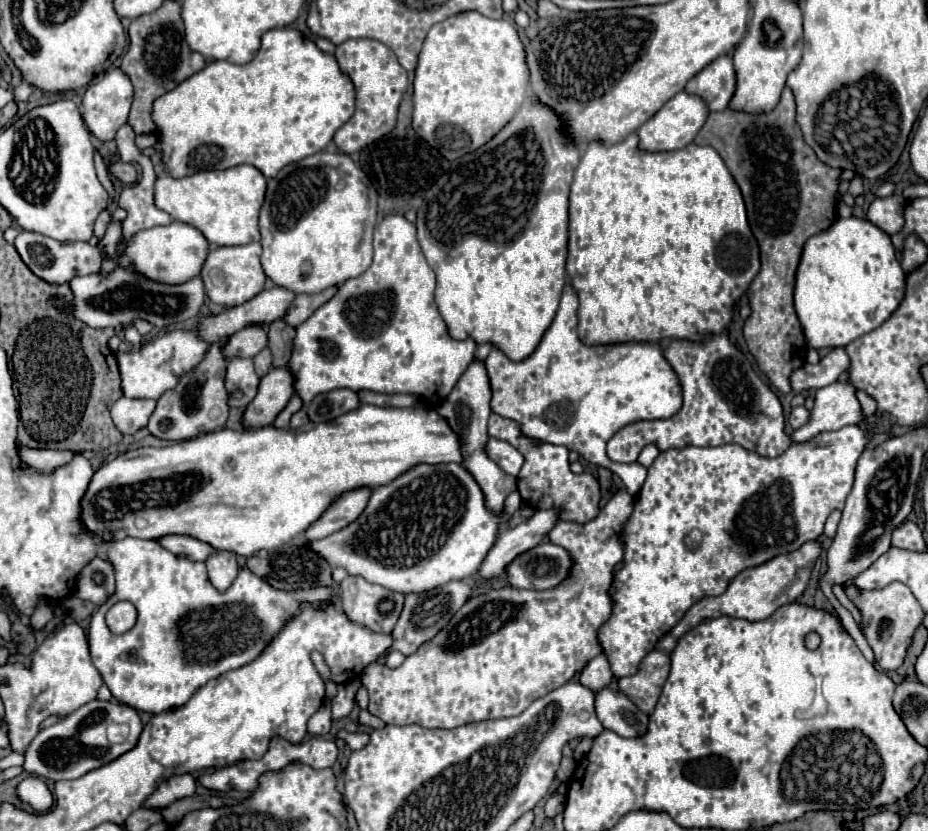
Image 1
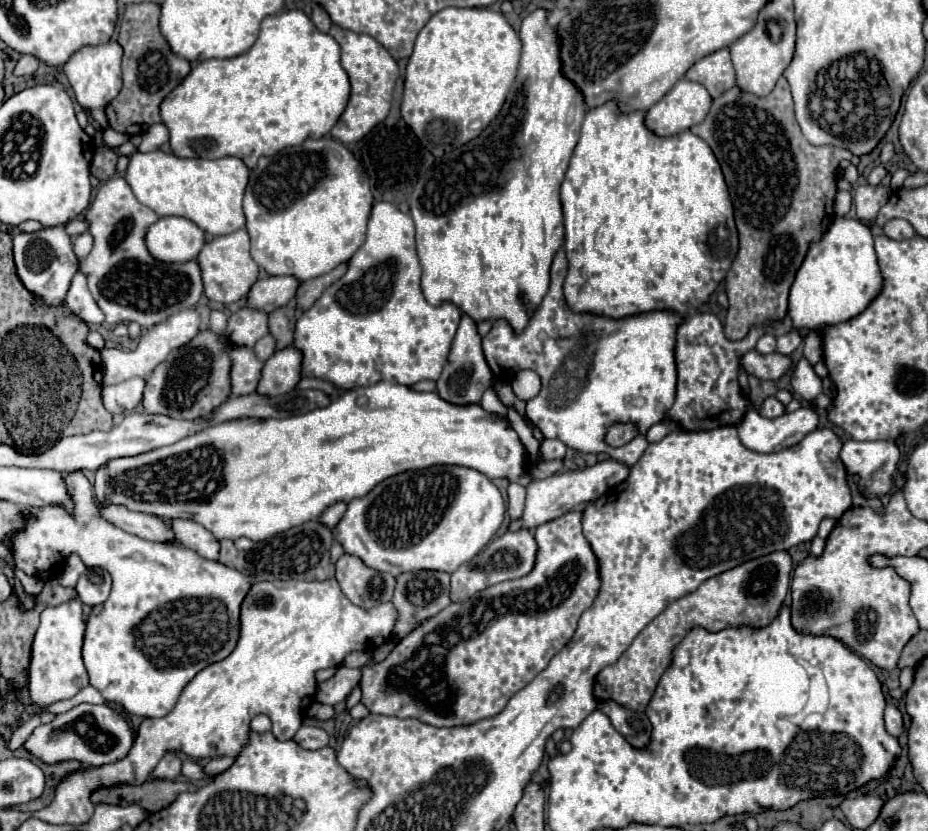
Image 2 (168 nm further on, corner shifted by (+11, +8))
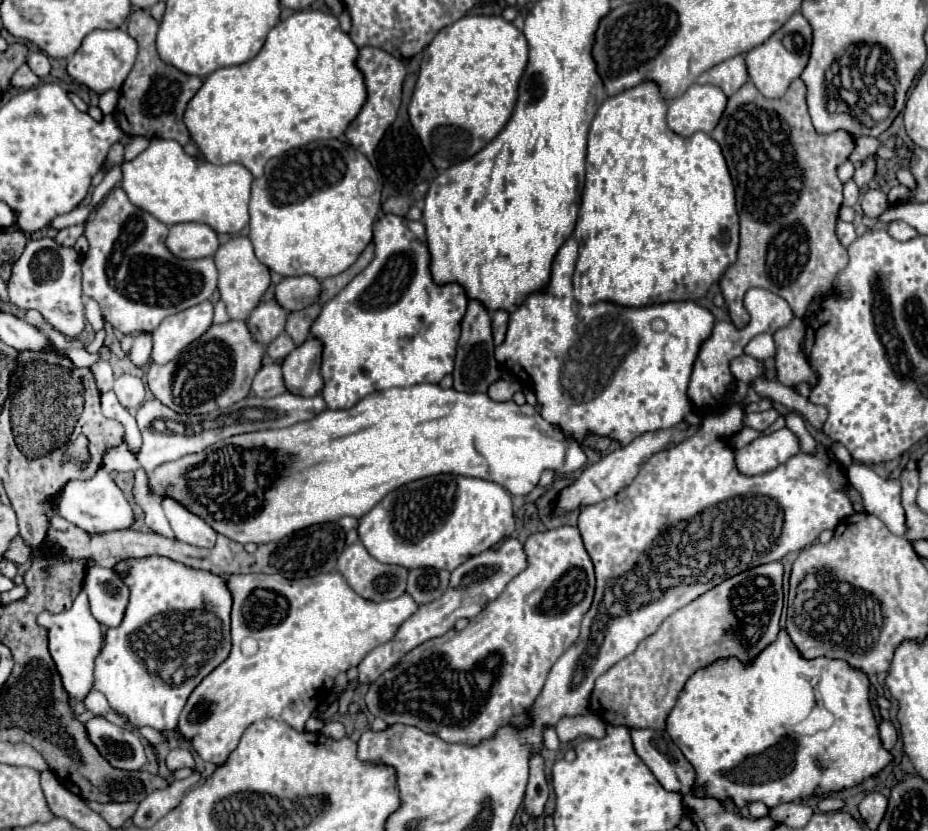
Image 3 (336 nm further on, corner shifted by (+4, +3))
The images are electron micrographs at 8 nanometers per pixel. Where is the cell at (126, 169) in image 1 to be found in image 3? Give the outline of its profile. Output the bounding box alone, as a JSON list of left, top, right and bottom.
[105,143,123,171]

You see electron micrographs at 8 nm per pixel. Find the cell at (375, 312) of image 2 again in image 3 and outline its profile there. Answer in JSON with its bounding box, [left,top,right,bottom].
[311,215,467,409]

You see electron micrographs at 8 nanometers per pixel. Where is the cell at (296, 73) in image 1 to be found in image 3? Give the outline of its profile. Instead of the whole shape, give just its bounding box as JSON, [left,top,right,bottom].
[185,9,367,177]

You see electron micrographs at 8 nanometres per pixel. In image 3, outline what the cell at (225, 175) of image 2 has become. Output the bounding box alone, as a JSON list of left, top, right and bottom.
[121,139,253,235]

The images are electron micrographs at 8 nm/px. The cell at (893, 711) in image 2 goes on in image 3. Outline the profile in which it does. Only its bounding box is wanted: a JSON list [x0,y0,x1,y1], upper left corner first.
[879,721,897,751]

